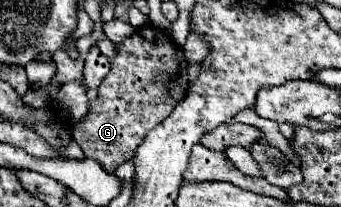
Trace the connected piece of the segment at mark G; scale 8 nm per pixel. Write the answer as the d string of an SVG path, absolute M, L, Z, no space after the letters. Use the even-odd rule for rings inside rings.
M151 23L141 28L139 35L122 41L116 49L116 55L110 59L110 73L102 79L96 101L90 101L86 119L72 125L72 137L84 155L98 161L108 173L114 173L118 165L134 157L146 133L166 119L188 91L184 51L164 31L153 37Z

